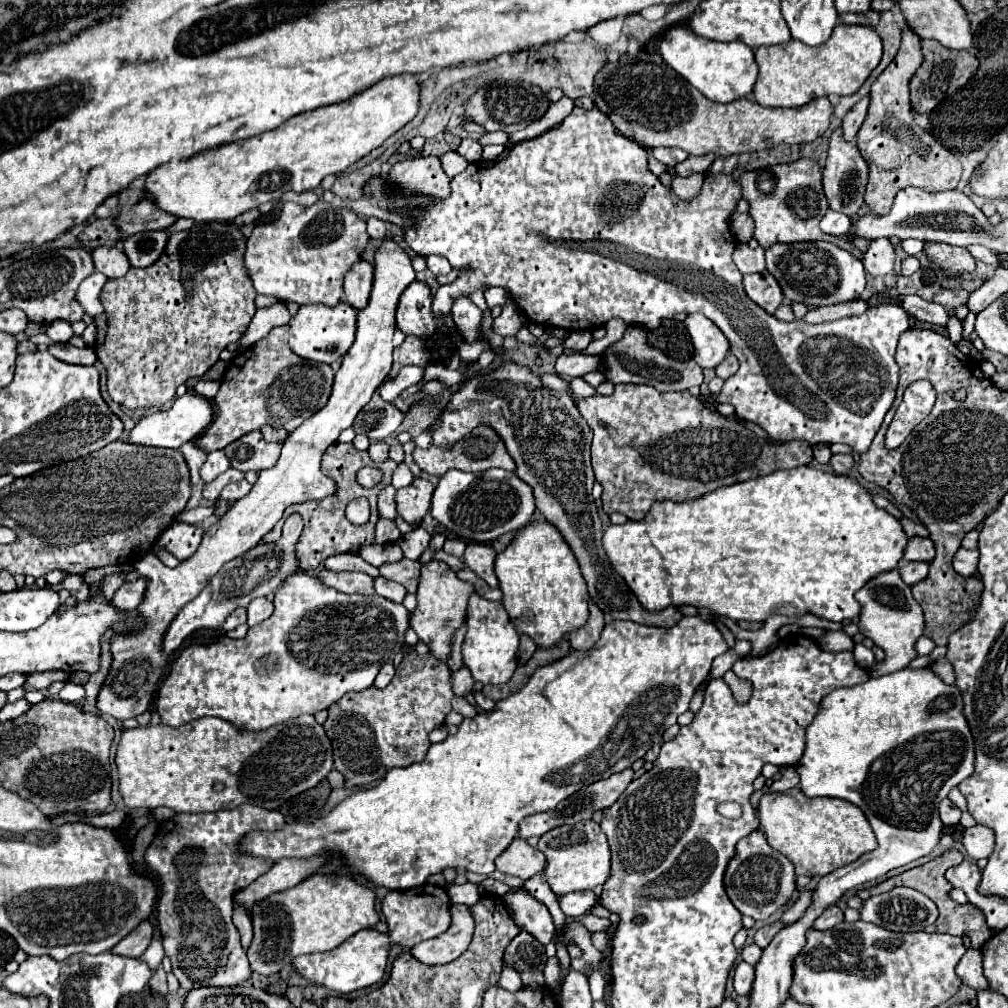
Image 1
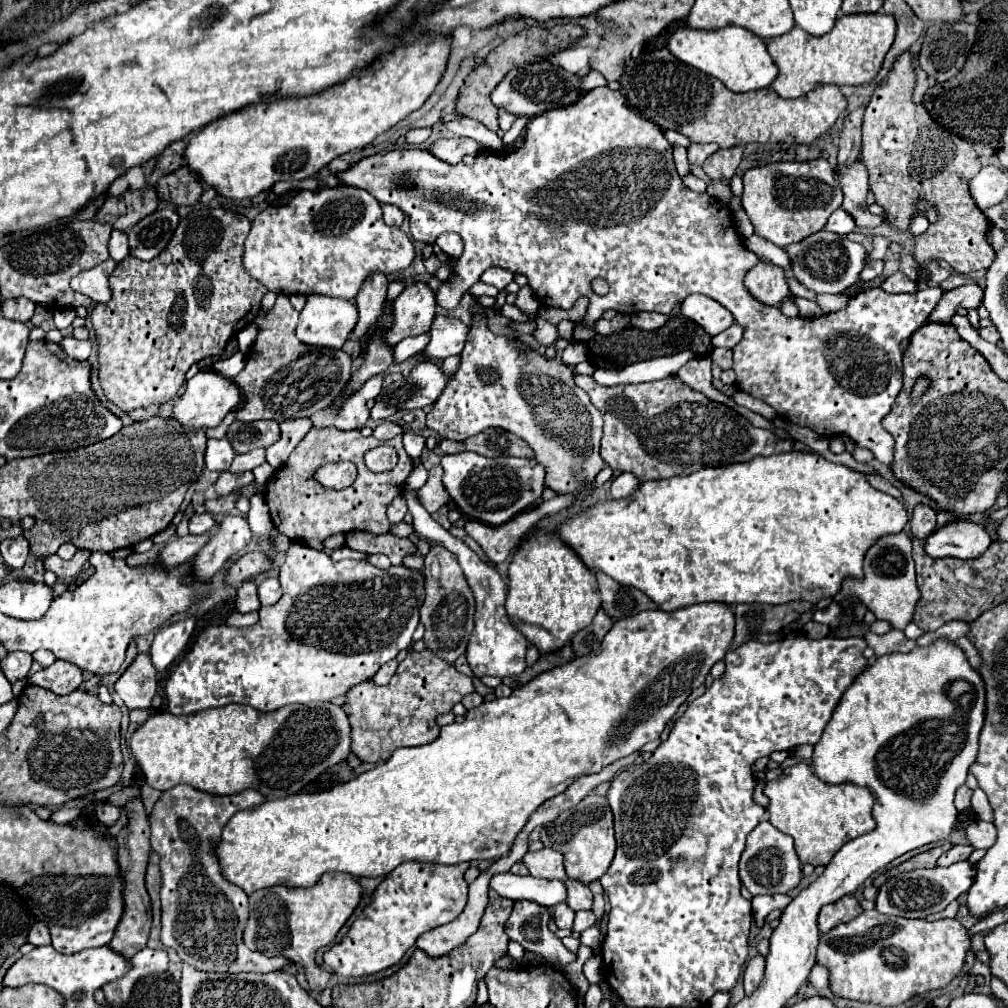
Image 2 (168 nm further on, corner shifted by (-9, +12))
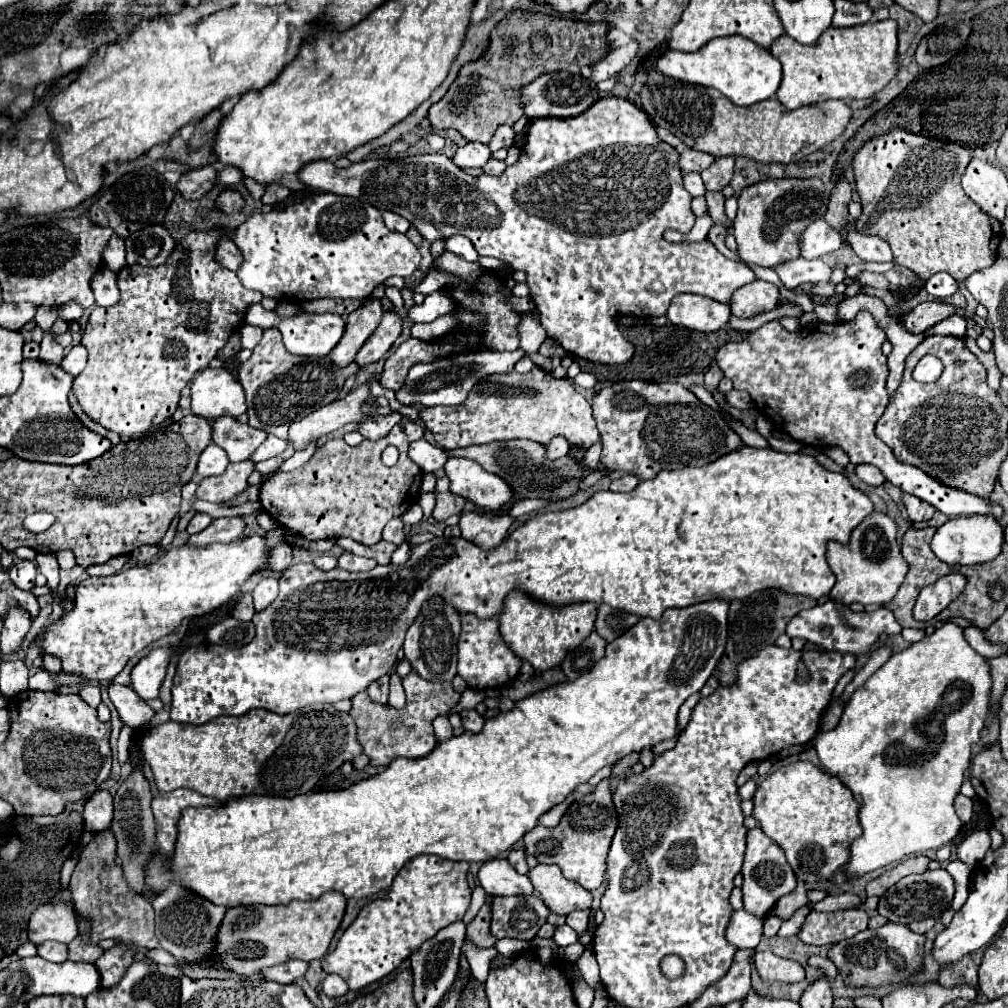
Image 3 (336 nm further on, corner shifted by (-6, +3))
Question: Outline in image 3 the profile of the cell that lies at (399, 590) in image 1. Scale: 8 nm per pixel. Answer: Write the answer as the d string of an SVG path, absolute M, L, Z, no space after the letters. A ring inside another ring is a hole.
M343 553L339 557L339 567L347 569L347 571L371 571L377 563L373 559L367 557L355 557L351 553Z

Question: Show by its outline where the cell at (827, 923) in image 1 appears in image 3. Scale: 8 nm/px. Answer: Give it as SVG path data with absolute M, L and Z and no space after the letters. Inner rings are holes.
M859 907L847 911L831 911L831 913L813 911L805 921L799 939L809 945L837 943L841 939L849 939L855 933L863 931L867 927L867 921L869 915Z

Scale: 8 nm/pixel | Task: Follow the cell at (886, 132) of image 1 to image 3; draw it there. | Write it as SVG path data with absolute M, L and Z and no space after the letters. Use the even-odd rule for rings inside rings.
M893 127L889 133L867 141L853 157L855 187L863 205L863 213L855 221L855 227L861 233L885 239L895 261L925 281L941 271L949 273L955 281L965 281L971 273L991 267L997 259L997 247L1003 231L1001 223L989 219L989 215L985 215L961 187L961 175L971 163L971 157L971 150L957 143L927 139L923 135L909 133L905 127Z

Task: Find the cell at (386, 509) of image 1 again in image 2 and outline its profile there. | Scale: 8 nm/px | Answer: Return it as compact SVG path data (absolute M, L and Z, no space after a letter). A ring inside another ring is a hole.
M398 496L388 506L388 520L390 524L398 524L404 520L404 516L406 516L406 502L404 502L404 496Z

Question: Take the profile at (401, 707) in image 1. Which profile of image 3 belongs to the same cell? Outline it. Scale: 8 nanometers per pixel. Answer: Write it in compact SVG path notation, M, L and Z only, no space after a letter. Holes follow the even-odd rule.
M411 671L403 679L403 687L405 687L405 695L407 695L407 705L403 709L395 709L387 703L385 705L375 703L369 699L369 695L365 691L357 693L351 699L353 707L351 707L349 715L353 717L353 721L357 725L357 741L363 747L363 755L367 755L371 759L373 767L379 767L379 765L385 767L395 757L417 759L417 757L427 755L437 745L431 721L439 715L449 715L451 709L461 699L461 695L453 689L451 683L425 681L425 679L421 679L421 675L417 675L417 671Z

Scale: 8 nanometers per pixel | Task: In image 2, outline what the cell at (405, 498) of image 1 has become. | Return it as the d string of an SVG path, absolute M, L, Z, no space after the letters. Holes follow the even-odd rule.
M436 466L428 472L428 482L418 490L418 498L428 512L436 512L448 504L451 498L442 484L442 466Z

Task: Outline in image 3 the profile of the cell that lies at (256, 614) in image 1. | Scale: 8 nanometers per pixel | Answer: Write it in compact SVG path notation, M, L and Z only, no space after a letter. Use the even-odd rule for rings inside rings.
M273 577L263 579L263 581L255 587L255 591L253 591L255 611L263 611L265 607L269 607L269 605L277 599L277 593L279 593L279 589L277 589L277 579L273 579Z

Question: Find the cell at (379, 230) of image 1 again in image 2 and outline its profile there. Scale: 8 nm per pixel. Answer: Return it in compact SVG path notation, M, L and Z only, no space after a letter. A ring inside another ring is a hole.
M382 204L382 210L384 210L384 222L386 222L388 226L402 226L404 212L402 212L398 206Z

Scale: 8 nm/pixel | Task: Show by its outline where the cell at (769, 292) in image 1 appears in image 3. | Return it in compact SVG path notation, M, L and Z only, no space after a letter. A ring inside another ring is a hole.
M755 279L733 293L731 313L739 319L747 319L775 309L779 301L781 301L781 293L773 283Z

